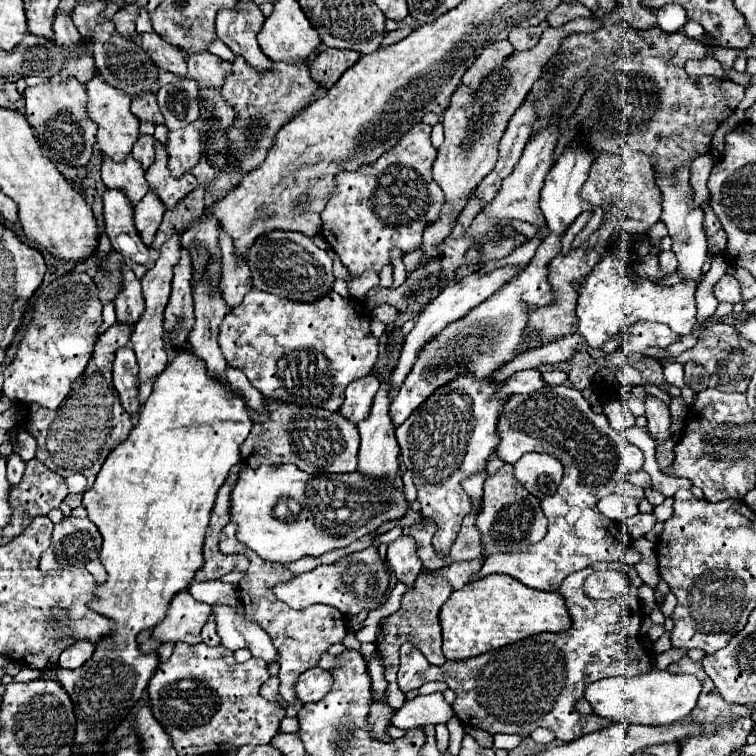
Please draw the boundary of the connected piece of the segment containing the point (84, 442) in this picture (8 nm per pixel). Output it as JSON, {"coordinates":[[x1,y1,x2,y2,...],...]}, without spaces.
{"coordinates":[[115,322,109,326,97,340,93,356,81,374,81,380,73,384,73,390,69,400,61,404,61,408,49,412,37,404,27,406,27,418,23,418,21,428,25,424,27,432,31,432,37,438,37,454,47,468,53,472,83,472,88,480,87,488,90,488,95,482,99,472,99,464,107,458,107,454,113,450,115,444,123,442,131,428,131,414,121,406,119,396,113,388,111,382,111,364,113,364,113,354,117,348,125,346,129,342,129,336,133,332,133,324,119,324]]}

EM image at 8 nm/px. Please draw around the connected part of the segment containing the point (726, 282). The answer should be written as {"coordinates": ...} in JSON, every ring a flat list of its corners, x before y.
{"coordinates":[[725,274,725,276,713,286,713,296,717,298,717,302,731,302,731,304,737,304,737,302,741,300,739,282,737,282,731,274]]}

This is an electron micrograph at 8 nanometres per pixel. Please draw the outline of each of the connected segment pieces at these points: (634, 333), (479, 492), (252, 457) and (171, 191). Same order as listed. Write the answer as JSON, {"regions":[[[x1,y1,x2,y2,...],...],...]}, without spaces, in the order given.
{"regions":[[[637,322,627,330,629,330,629,340,623,346,625,354,629,354,629,352,643,354,643,350,647,346,667,348,669,344,681,340,681,336,677,336,669,326,657,324,657,322]],[[481,472,477,476,471,476,469,480,463,482,463,490,471,496,471,500,475,500,477,504,481,504,481,496,483,496,483,482,487,478,487,472]],[[267,400,269,416,251,416,253,432,241,446,243,462,257,464,295,464,297,468,317,472,353,472,357,468,359,432,357,426,339,412,325,412,323,408,297,408,295,404,281,404]],[[155,142,155,162,147,168,145,174,149,186,157,192,165,208,173,208,185,194,197,188,197,178,191,172,185,172,183,176,173,176,167,168,167,152,161,142]]]}

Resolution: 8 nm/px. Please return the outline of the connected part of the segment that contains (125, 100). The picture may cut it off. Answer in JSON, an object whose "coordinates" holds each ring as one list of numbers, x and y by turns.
{"coordinates":[[95,72,95,76,85,86,87,86,87,96,89,96,87,114,99,126,99,130,97,130,99,150,113,160,123,160,125,156,131,154,131,148,133,148,133,144,139,136,139,120,129,110,131,98,127,94,123,94,119,88,113,88,111,84,105,84,105,80,99,72]]}

